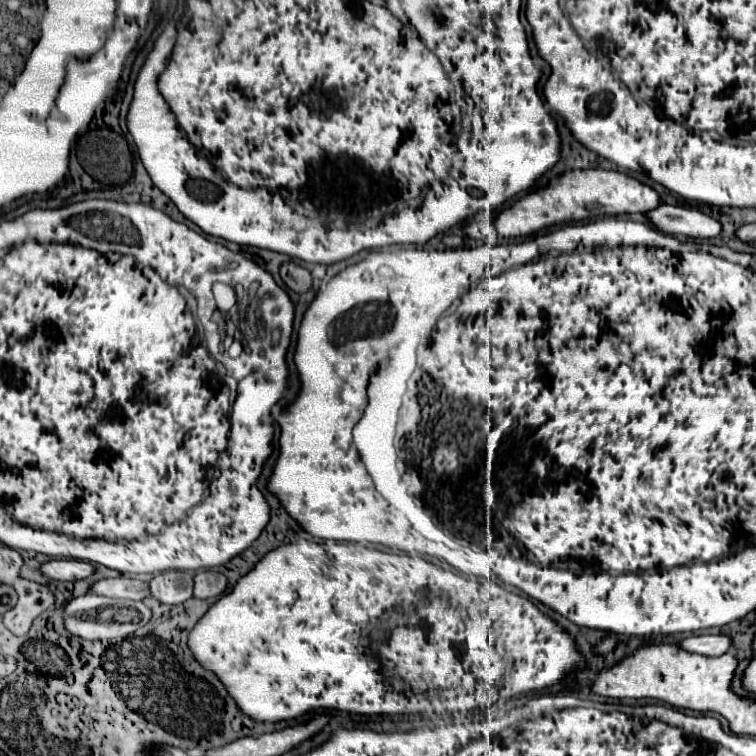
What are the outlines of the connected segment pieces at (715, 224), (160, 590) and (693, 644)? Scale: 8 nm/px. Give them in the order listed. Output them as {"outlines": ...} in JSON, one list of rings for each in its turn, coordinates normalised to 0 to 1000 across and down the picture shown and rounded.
{"outlines":[[[[872,271],[856,282],[858,292],[877,308],[903,311],[917,316],[940,316],[954,308],[954,295],[935,282],[901,271]]],[[[218,755],[200,766],[200,784],[221,800],[237,800],[255,790],[255,761],[245,755]]],[[[925,840],[925,843],[903,845],[898,853],[911,858],[914,864],[948,869],[948,866],[962,864],[970,856],[970,845],[962,840]]]]}

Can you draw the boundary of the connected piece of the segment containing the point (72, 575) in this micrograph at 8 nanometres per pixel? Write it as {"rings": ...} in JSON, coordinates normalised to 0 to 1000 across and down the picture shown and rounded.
{"rings":[[[70,739],[54,747],[54,755],[73,769],[104,769],[123,761],[126,750],[120,745],[99,742],[99,739]]]}

